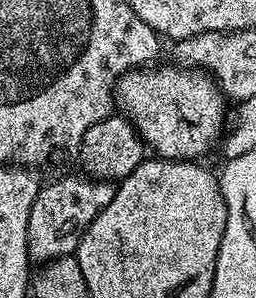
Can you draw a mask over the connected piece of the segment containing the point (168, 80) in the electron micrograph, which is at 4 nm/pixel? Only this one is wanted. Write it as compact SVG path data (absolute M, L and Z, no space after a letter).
M177 64L169 65L127 72L114 87L114 104L125 117L129 118L131 126L138 131L143 143L149 149L151 146L154 149L151 151L157 157L198 160L214 141L215 145L223 137L224 125L222 126L222 121L226 118L228 102L222 91L218 89L217 82L209 74L193 68L183 68Z

